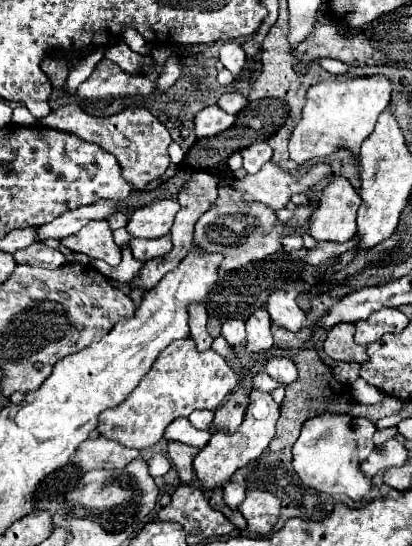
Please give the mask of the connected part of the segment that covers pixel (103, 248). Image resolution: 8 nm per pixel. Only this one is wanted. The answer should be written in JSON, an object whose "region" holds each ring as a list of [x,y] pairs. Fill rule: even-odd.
{"region":[[[92,220],[74,236],[60,240],[72,252],[86,254],[96,260],[104,260],[110,266],[120,264],[120,248],[112,240],[112,230],[106,220]]]}

